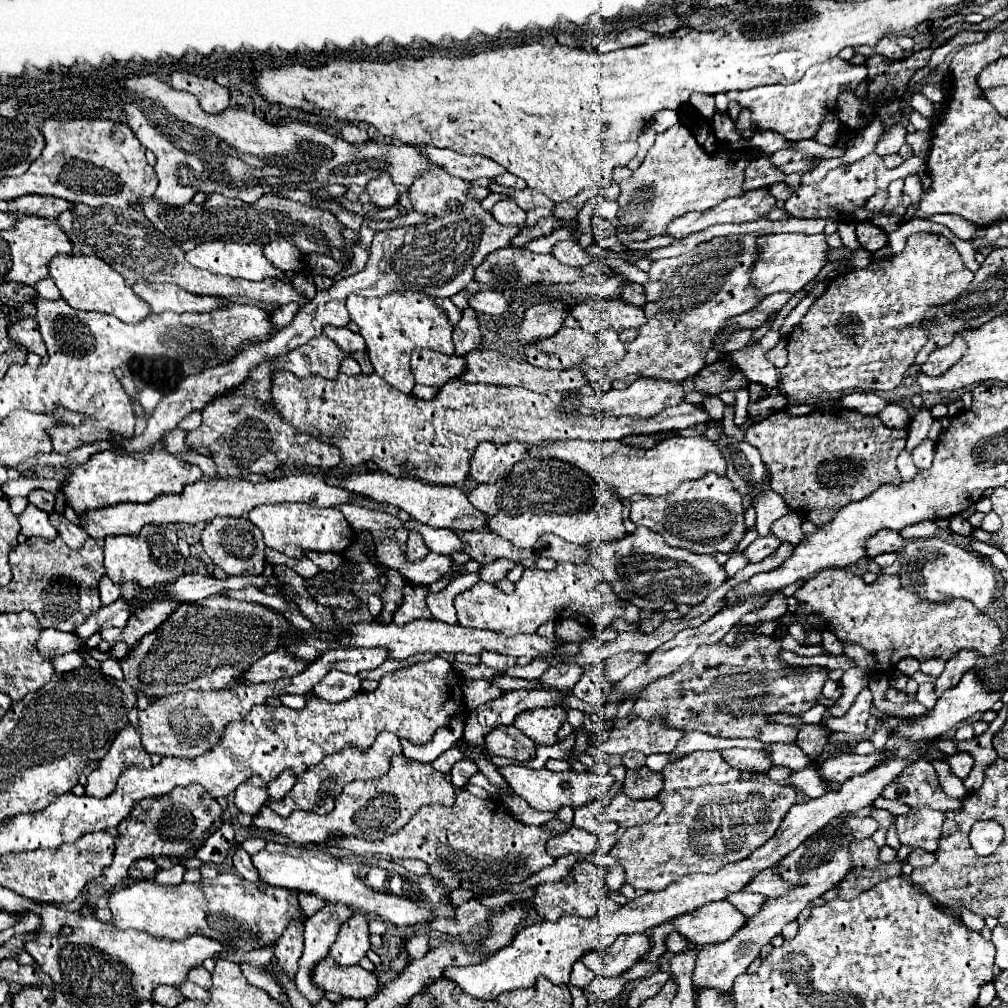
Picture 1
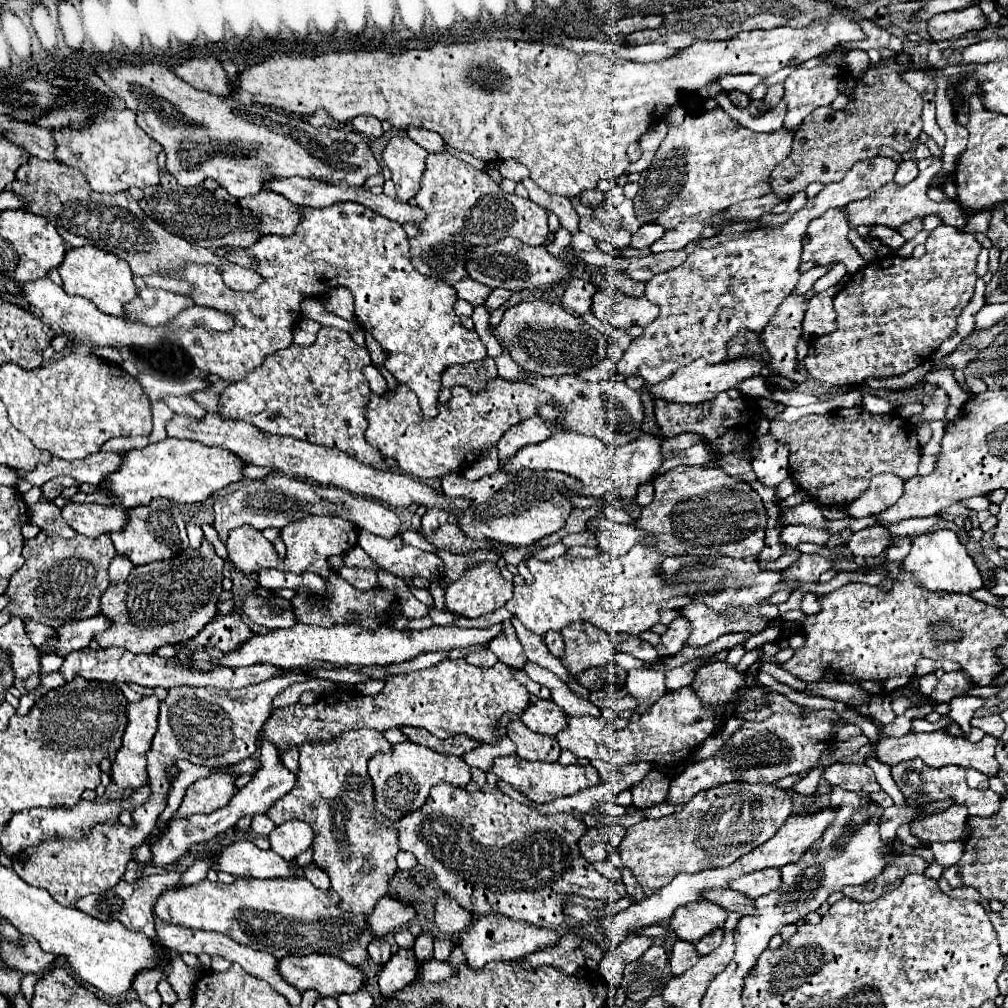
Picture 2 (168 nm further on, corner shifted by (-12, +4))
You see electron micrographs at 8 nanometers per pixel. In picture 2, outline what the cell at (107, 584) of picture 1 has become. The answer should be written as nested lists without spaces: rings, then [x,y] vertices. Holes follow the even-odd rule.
[[[115,555],[115,559],[113,559],[111,565],[109,565],[109,579],[111,579],[111,583],[121,583],[121,581],[125,581],[131,569],[133,569],[133,565],[131,565],[131,561],[129,561],[127,557]]]

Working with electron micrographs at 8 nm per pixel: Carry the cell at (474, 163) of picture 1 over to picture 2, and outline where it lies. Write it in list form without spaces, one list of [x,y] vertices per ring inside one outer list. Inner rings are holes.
[[[407,127],[407,135],[417,143],[417,145],[421,145],[423,149],[427,149],[429,153],[439,153],[439,151],[443,151],[445,147],[445,141],[437,135],[437,133],[433,133],[433,131],[427,131],[427,129],[419,129],[419,127]]]

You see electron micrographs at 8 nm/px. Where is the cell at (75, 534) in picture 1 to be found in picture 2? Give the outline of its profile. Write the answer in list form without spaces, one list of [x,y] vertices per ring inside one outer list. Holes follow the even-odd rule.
[[[39,501],[29,507],[29,521],[41,527],[43,531],[51,531],[55,535],[61,535],[65,539],[75,537],[77,533],[63,521],[61,509],[55,507],[51,501]]]

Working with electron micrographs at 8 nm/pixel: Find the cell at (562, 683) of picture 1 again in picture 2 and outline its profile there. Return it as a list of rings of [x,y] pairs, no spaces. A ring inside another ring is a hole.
[[[569,623],[561,635],[565,641],[563,665],[569,673],[577,675],[589,667],[605,665],[615,653],[611,635],[591,623]]]

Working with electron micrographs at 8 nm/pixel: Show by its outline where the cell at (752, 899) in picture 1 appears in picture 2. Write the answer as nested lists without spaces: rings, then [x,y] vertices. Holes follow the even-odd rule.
[[[711,889],[711,893],[703,893],[703,899],[721,905],[727,911],[739,911],[743,915],[755,913],[755,901],[733,889]]]

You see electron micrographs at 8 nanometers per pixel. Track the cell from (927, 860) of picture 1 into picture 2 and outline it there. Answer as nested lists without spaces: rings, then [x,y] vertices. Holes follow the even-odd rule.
[[[951,841],[951,843],[931,843],[931,851],[935,853],[935,861],[941,863],[943,867],[949,867],[959,861],[963,855],[963,843],[961,841]]]

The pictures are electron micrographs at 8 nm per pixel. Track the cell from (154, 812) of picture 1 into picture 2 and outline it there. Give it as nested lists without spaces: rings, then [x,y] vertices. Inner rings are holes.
[[[213,771],[209,777],[197,779],[187,789],[187,795],[175,817],[189,817],[195,813],[213,813],[221,809],[237,793],[235,779],[237,779],[235,773],[225,773],[225,771]]]

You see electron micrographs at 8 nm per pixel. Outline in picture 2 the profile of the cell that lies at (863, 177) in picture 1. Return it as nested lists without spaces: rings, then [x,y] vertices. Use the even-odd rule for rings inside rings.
[[[875,157],[867,161],[859,161],[853,165],[853,169],[847,173],[847,177],[841,183],[831,183],[827,185],[817,197],[813,205],[807,205],[799,213],[793,215],[791,221],[787,221],[783,227],[775,229],[773,233],[763,233],[761,229],[757,235],[743,235],[739,239],[727,241],[723,245],[711,247],[711,249],[697,249],[693,255],[687,257],[687,261],[671,271],[655,275],[651,281],[647,281],[645,297],[661,307],[659,317],[643,329],[641,337],[635,337],[627,351],[623,353],[619,361],[619,373],[625,377],[639,375],[645,379],[647,385],[655,385],[657,381],[663,381],[675,369],[689,365],[691,361],[697,359],[707,359],[709,363],[719,363],[727,357],[727,343],[729,339],[741,329],[749,327],[753,331],[763,331],[769,317],[775,313],[777,305],[795,289],[799,281],[799,263],[801,263],[801,251],[803,251],[803,235],[807,233],[807,225],[811,219],[821,217],[827,209],[835,207],[845,207],[851,201],[865,199],[869,193],[877,191],[881,185],[889,183],[897,171],[897,163],[889,157]]]

